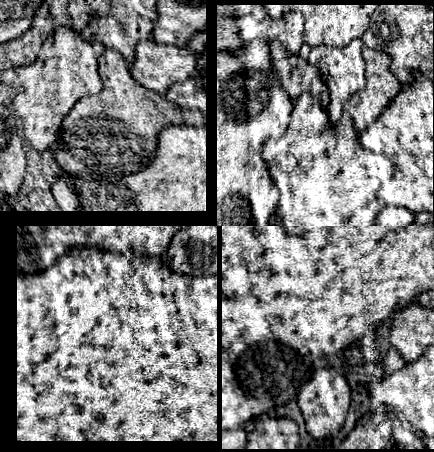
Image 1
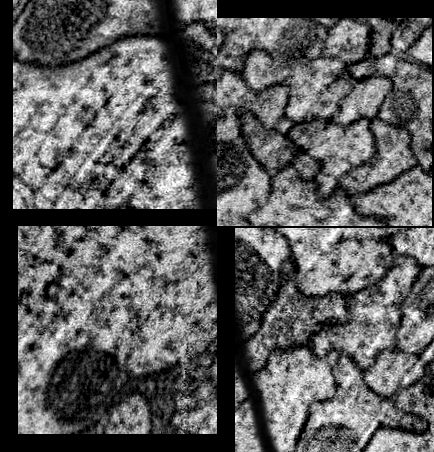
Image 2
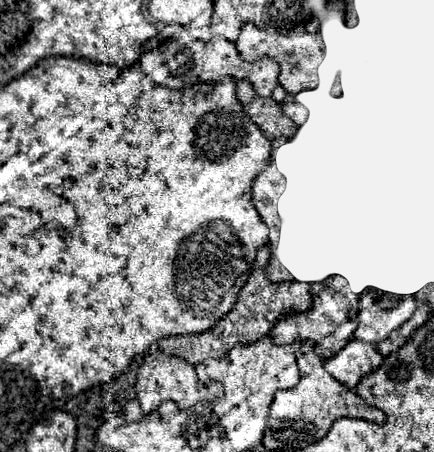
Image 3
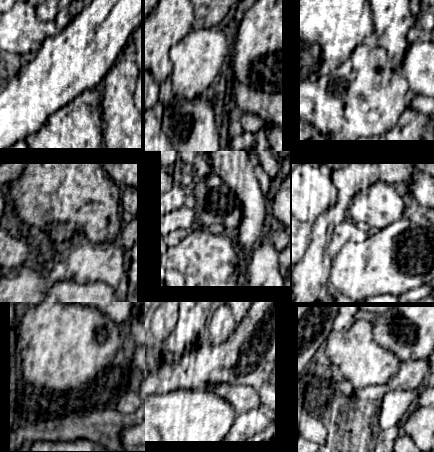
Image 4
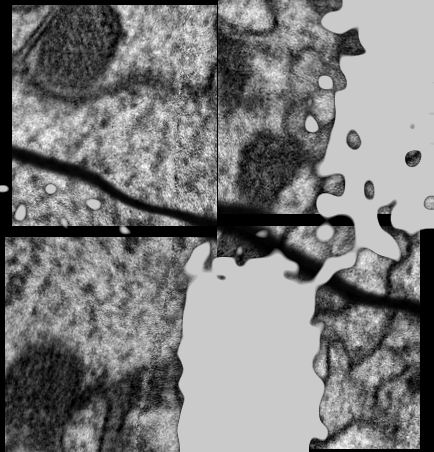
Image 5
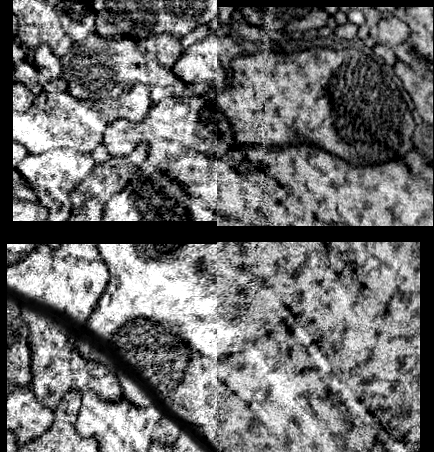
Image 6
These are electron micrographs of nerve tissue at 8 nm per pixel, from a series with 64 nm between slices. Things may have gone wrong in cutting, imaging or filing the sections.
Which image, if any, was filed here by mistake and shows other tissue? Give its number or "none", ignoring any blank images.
4

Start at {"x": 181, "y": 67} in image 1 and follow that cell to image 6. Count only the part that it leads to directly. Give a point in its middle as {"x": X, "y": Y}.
{"x": 19, "y": 412}

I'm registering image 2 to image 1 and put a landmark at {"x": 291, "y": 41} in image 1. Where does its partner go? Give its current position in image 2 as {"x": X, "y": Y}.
{"x": 270, "y": 110}

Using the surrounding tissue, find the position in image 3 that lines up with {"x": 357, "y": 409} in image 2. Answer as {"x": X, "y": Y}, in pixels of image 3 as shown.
{"x": 320, "y": 394}

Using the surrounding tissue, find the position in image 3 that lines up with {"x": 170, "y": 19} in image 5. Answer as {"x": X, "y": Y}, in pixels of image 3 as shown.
{"x": 87, "y": 3}

